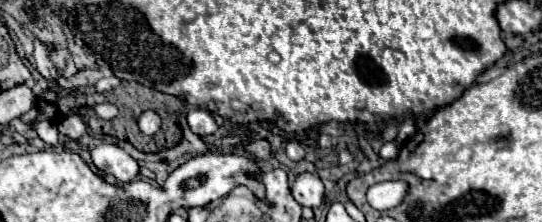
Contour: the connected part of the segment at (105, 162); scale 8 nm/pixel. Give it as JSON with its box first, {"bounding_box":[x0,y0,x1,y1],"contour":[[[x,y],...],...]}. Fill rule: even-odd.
{"bounding_box":[91,143,139,183],"contour":[[[107,143],[95,145],[91,149],[91,161],[97,169],[101,169],[107,175],[113,175],[121,183],[133,181],[139,173],[137,161],[117,145],[107,145]]]}

